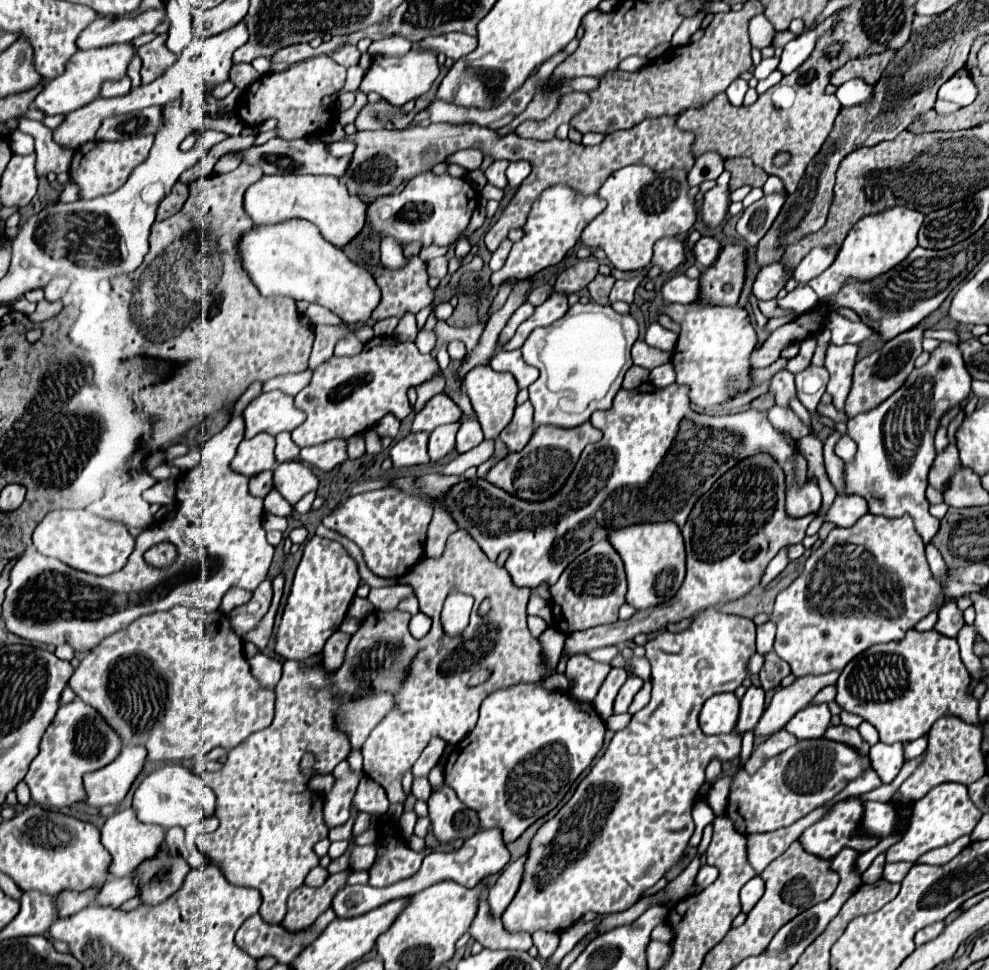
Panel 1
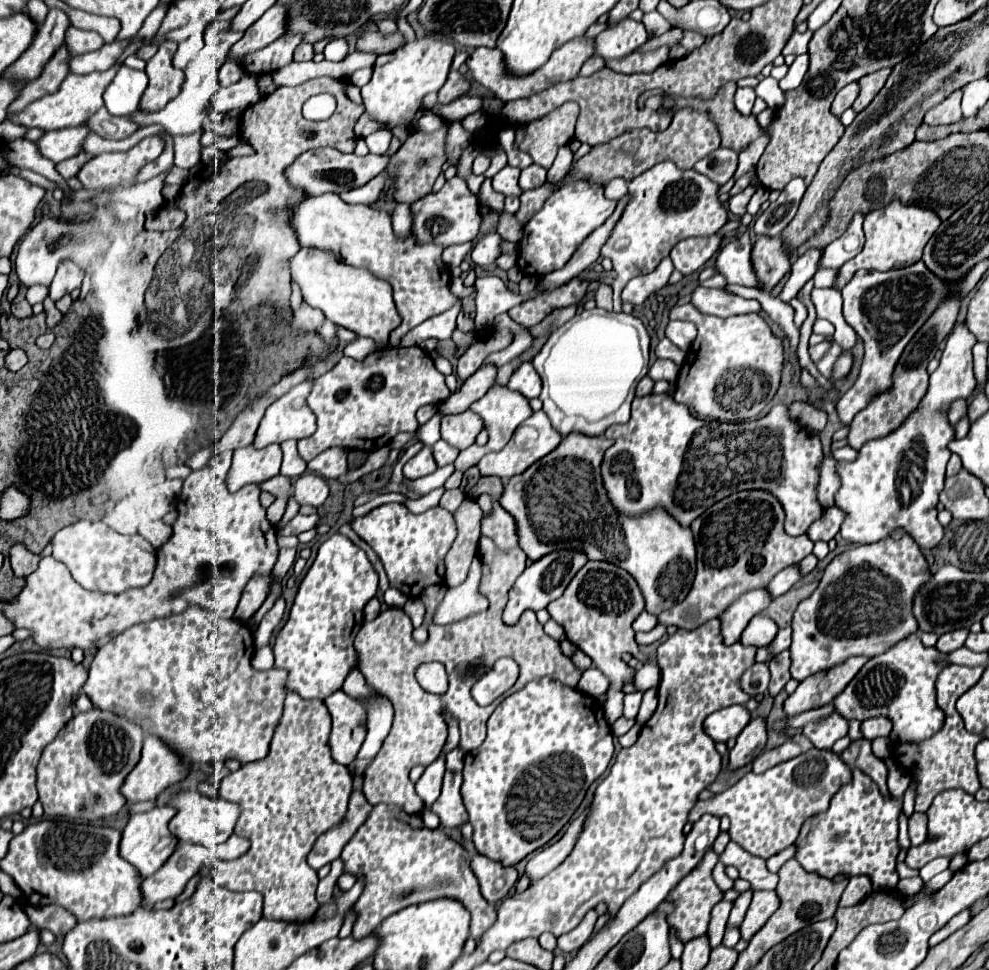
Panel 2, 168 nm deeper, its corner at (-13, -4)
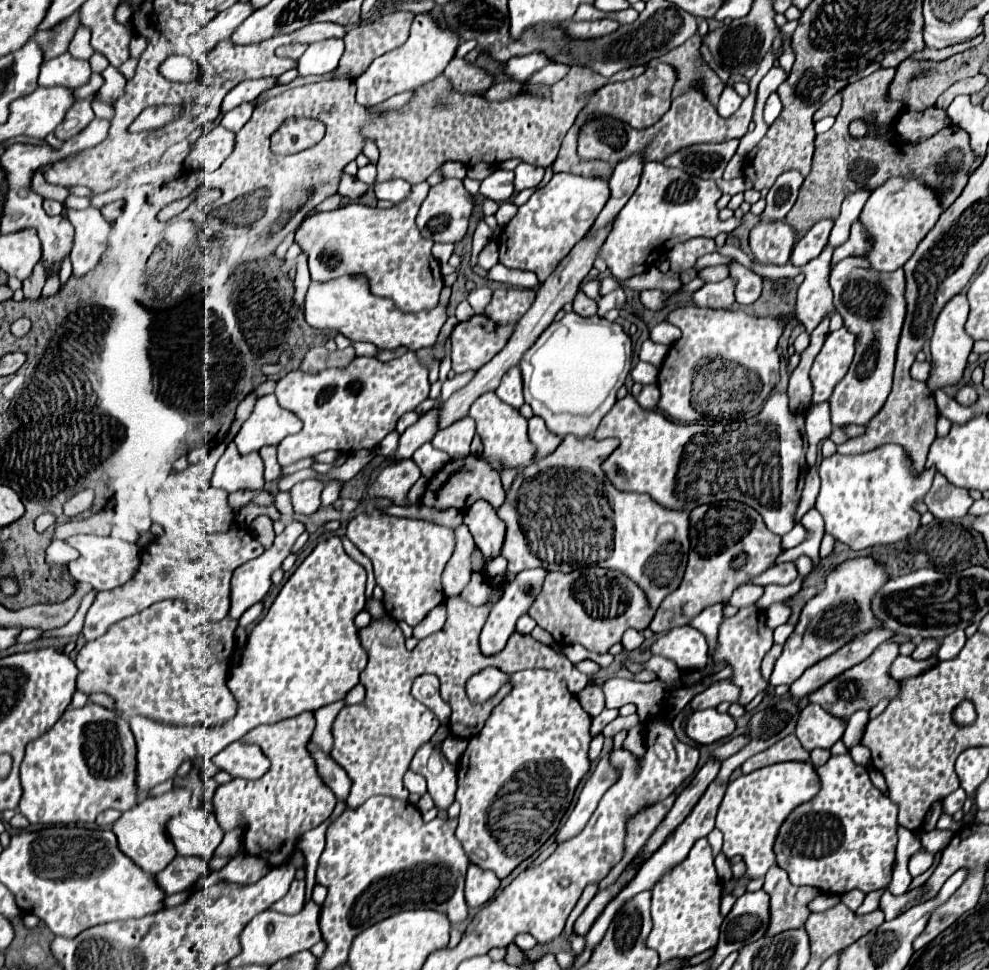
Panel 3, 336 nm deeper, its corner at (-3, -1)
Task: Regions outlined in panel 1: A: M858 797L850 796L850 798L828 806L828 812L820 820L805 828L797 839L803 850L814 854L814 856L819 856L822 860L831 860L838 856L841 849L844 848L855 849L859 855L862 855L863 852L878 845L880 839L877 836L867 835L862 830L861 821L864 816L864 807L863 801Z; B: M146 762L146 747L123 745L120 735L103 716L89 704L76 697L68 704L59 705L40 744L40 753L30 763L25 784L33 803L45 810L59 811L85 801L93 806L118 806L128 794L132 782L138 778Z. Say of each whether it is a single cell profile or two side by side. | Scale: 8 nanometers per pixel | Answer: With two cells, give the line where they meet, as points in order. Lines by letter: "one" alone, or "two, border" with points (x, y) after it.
A: one
B: two, border (123, 745), (118, 755), (105, 766), (89, 771), (82, 777), (85, 800)

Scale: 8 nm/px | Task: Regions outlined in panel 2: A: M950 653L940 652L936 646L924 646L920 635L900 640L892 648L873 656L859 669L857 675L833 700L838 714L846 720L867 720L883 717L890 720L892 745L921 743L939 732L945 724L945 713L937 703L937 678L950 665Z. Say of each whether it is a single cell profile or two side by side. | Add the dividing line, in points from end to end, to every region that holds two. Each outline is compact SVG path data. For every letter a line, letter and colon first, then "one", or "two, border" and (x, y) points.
A: one

